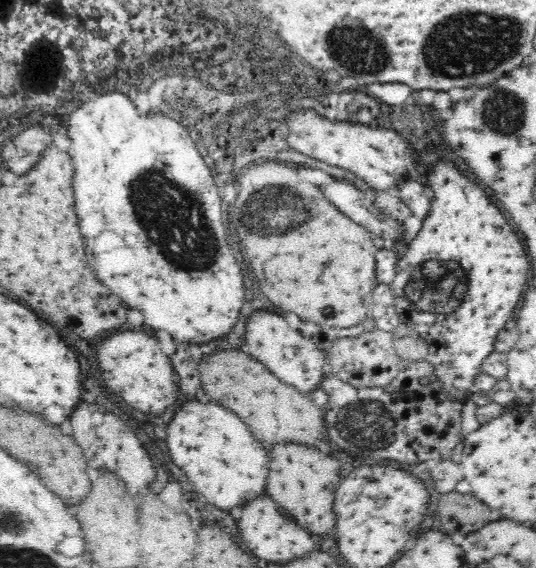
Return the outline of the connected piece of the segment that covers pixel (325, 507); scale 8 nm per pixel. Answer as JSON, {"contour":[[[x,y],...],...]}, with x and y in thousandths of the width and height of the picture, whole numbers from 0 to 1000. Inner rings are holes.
{"contour":[[[522,782],[507,789],[504,799],[504,838],[496,870],[515,880],[563,930],[575,930],[578,940],[597,947],[616,947],[627,933],[623,905],[623,863],[634,852],[634,813],[608,806],[601,796],[567,789],[556,782]]]}

